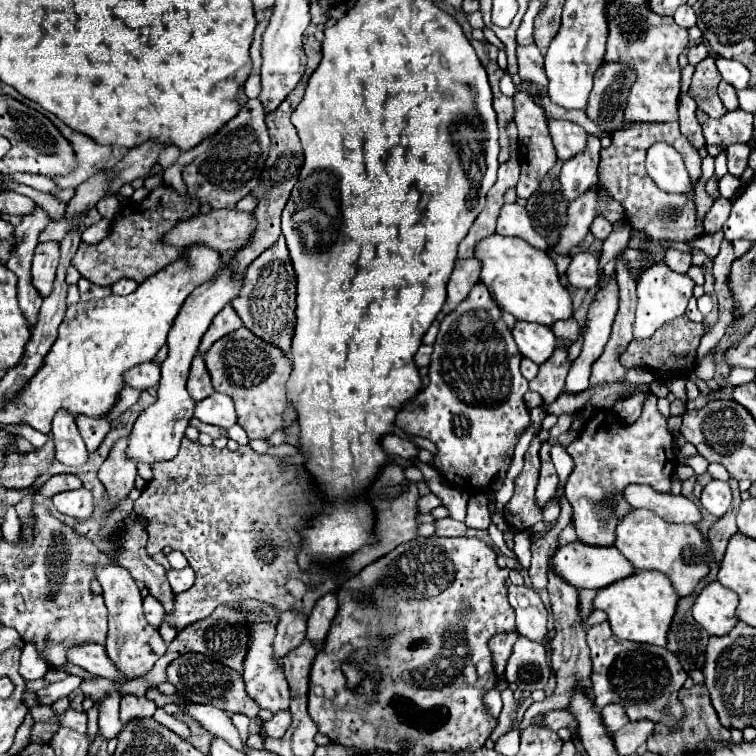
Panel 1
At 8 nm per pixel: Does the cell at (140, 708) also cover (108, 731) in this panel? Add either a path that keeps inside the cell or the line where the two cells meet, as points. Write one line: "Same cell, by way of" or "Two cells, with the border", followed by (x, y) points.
Two cells, with the border (122, 696), (119, 704), (119, 718), (123, 726)

